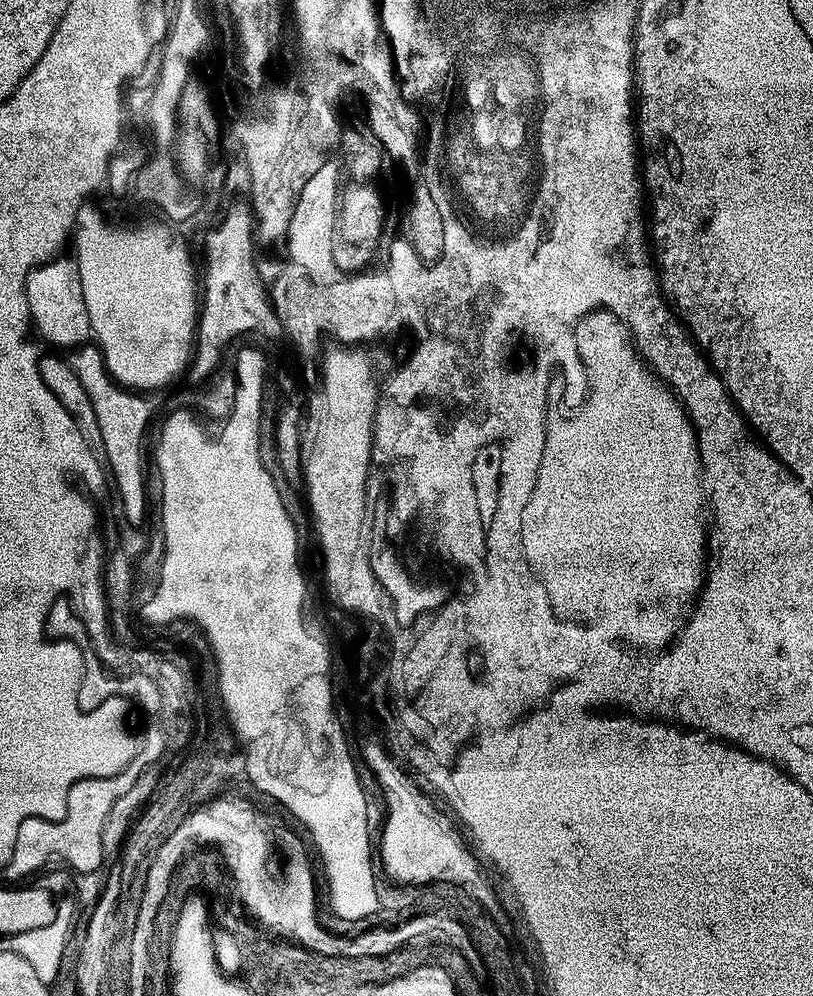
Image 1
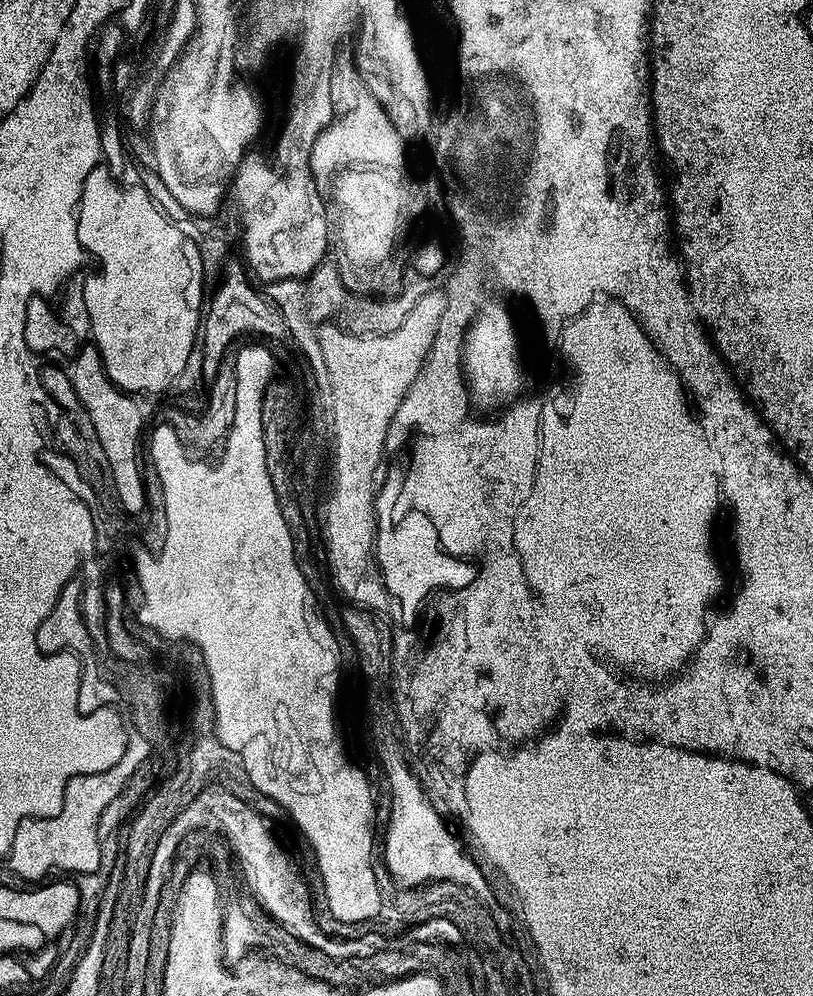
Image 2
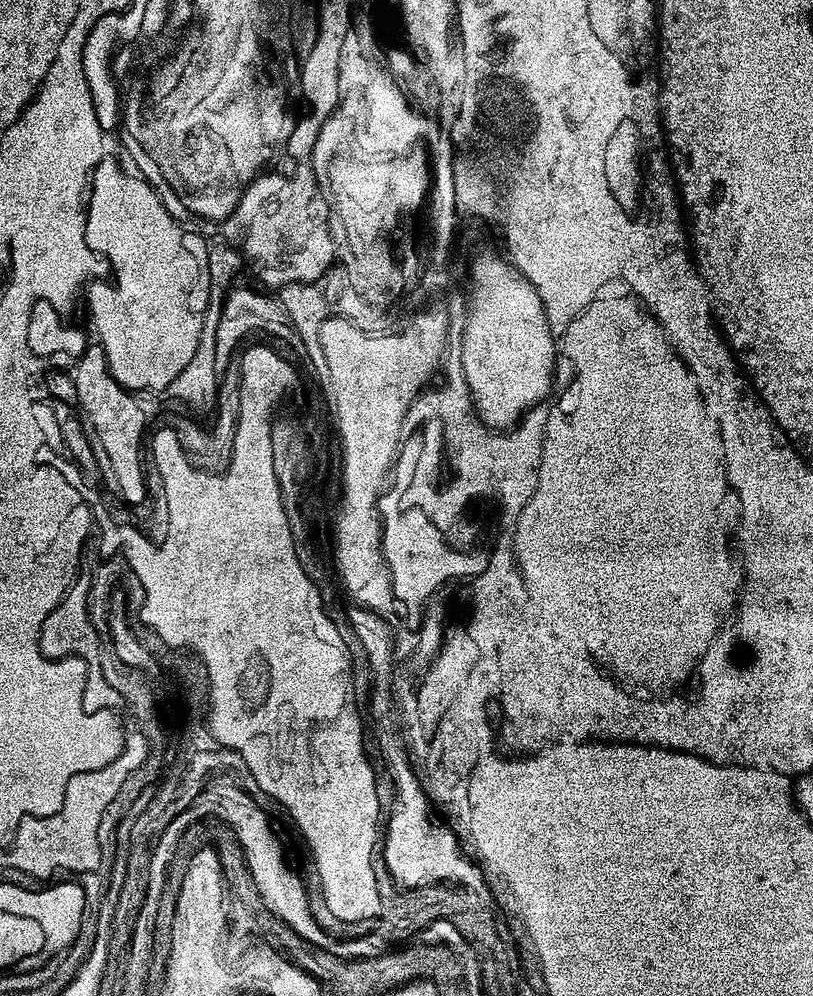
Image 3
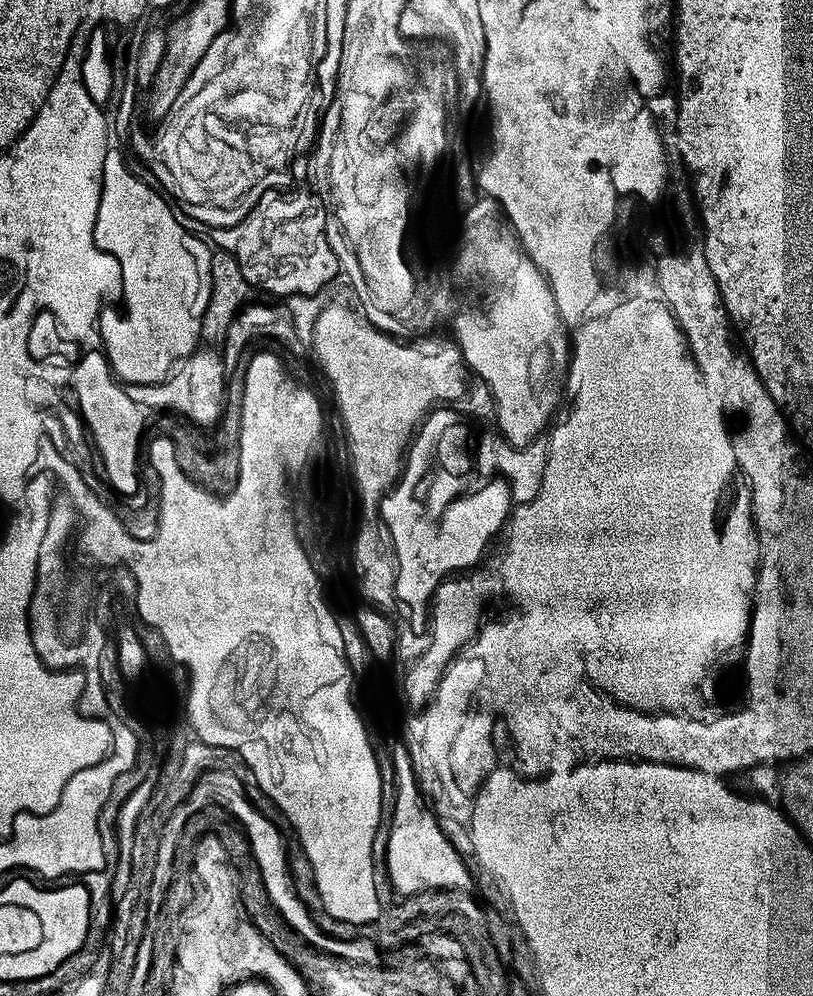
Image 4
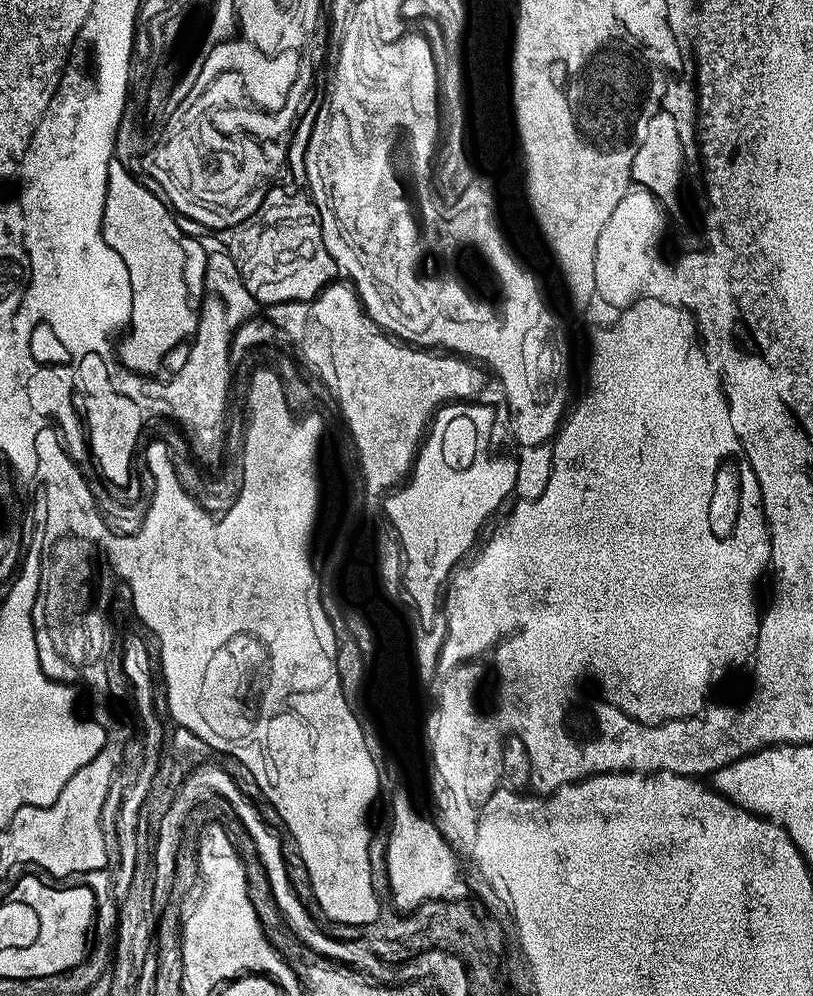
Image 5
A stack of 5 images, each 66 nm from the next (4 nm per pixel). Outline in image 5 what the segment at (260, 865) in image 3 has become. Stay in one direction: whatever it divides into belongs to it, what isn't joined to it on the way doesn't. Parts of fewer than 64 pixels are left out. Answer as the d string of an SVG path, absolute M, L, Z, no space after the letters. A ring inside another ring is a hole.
M212 776L212 787L215 795L222 796L233 804L237 810L238 818L242 820L246 826L246 830L250 836L254 838L262 866L265 868L265 872L269 876L269 881L272 884L274 898L278 902L282 914L288 919L288 924L294 930L294 934L298 934L298 938L302 938L302 942L306 942L306 946L310 946L314 949L319 956L326 956L338 964L347 964L349 968L354 968L357 972L362 972L369 978L404 980L404 976L408 976L408 972L391 971L390 966L380 957L380 954L375 952L371 946L365 944L363 940L335 940L327 936L322 929L316 932L316 929L318 929L320 925L312 921L310 914L302 906L302 902L298 902L298 898L290 886L290 878L286 878L286 862L282 858L282 846L280 845L279 835L265 823L261 816L261 809L257 807L255 803L251 808L248 808L253 801L249 800L248 803L244 804L248 798L247 795L241 792L232 780L224 784L224 776Z

